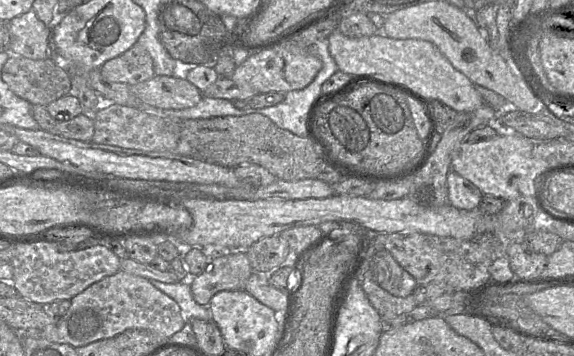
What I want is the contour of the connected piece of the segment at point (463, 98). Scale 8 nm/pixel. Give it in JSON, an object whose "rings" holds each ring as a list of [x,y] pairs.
{"rings":[[[335,30],[328,37],[329,51],[338,69],[349,75],[371,75],[394,81],[430,100],[439,100],[457,113],[484,105],[475,85],[455,69],[432,43],[421,39],[393,39],[384,34],[351,38]]]}

